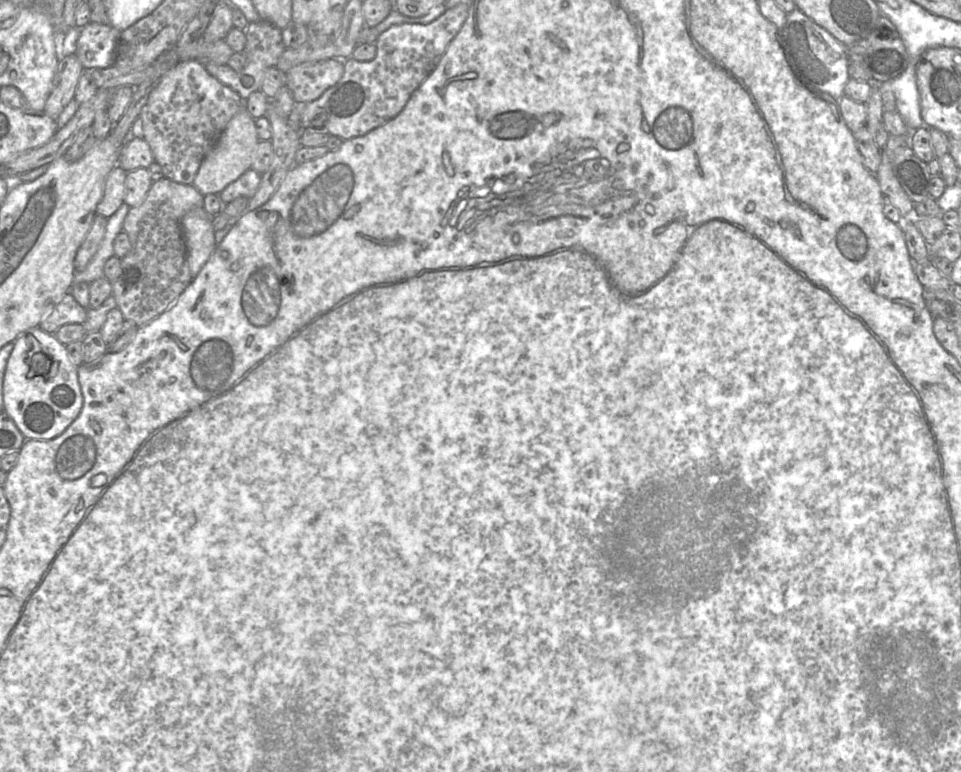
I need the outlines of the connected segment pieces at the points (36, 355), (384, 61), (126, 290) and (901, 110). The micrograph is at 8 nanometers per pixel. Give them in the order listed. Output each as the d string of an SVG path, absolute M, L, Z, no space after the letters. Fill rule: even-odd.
M40 327L29 329L16 338L4 375L3 403L4 411L12 417L26 440L54 439L78 417L83 406L78 367L70 359L65 345L54 334L47 333Z
M461 3L446 10L429 24L403 23L392 25L382 32L375 41L377 52L373 60L357 61L351 57L344 60L344 74L340 80L316 100L301 104L302 127L322 130L329 135L348 140L363 136L394 118L437 66L449 43L468 17L469 8L469 4Z
M163 177L160 180L152 182L152 185L146 196L146 199L140 206L130 207L128 214L126 215L124 219L124 222L122 225L122 231L128 235L131 248L130 248L130 251L123 258L121 258L120 275L114 281L110 281L112 284L112 295L114 296L117 303L117 307L122 312L125 320L133 321L137 326L142 326L152 321L157 316L159 316L164 311L166 311L176 301L178 296L184 291L184 289L191 282L193 277L190 273L189 266L188 266L187 250L186 250L186 245L185 245L185 241L184 241L182 229L181 229L181 220L183 216L191 209L196 208L196 207L203 207L203 206L204 206L204 196L194 187L194 185L177 183L166 177Z
M910 58L906 70L891 81L896 98L896 111L909 129L919 129L924 125L921 115L920 94L916 79L916 65L919 58Z

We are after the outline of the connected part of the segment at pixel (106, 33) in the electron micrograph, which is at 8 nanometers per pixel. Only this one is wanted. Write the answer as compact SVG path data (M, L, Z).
M89 23L81 29L76 56L84 69L114 65L120 31L111 25Z

